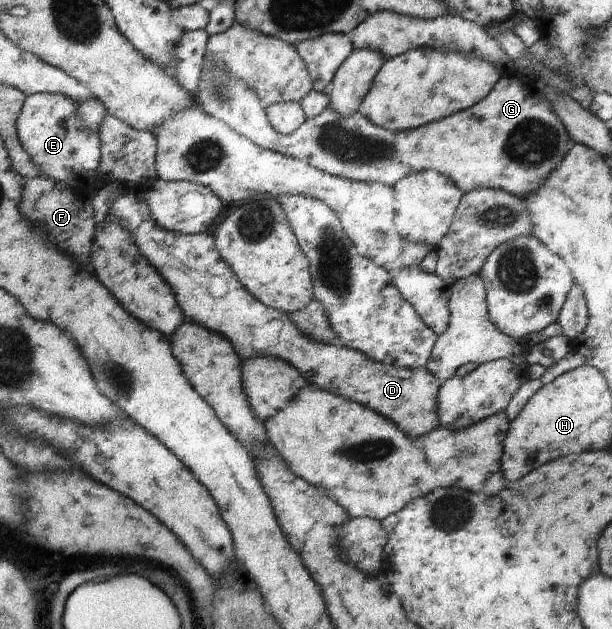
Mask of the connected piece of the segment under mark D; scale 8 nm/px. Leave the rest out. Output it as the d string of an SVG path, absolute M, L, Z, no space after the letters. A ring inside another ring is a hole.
M105 180L106 184L115 188L116 198L110 203L108 213L112 219L128 231L132 242L142 255L168 283L170 292L174 295L177 305L183 312L183 317L191 322L198 323L208 330L222 335L239 359L250 357L271 356L282 359L294 367L307 384L317 386L322 390L353 400L359 405L382 415L408 438L416 438L432 429L439 427L436 414L437 392L441 382L433 377L426 369L398 368L387 364L377 363L360 351L345 347L341 343L324 344L303 335L288 318L288 314L274 310L256 300L235 277L231 268L219 257L212 235L206 232L196 234L180 234L170 232L159 227L151 217L149 208L144 202L144 190L132 183Z

